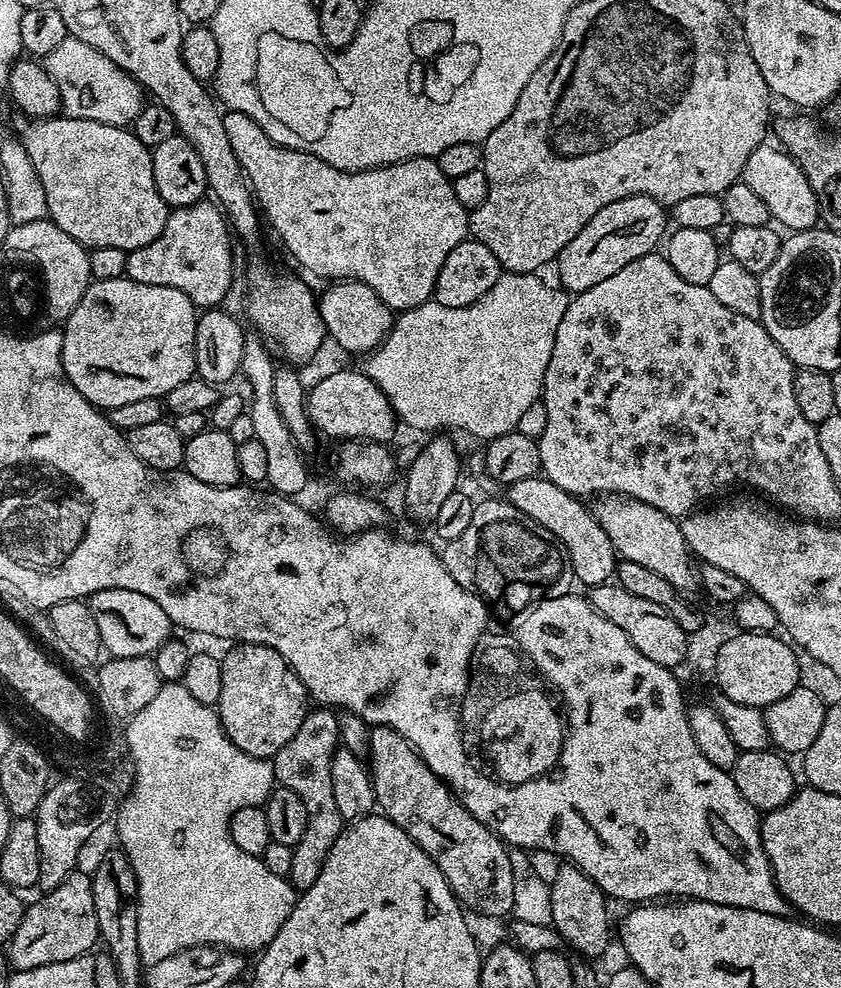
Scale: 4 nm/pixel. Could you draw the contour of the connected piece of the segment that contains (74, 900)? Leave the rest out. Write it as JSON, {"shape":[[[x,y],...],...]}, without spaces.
{"shape":[[[77,870],[58,887],[47,889],[41,900],[25,907],[22,922],[6,945],[6,959],[15,971],[34,970],[38,966],[73,960],[97,947],[100,932],[91,884],[91,875]]]}

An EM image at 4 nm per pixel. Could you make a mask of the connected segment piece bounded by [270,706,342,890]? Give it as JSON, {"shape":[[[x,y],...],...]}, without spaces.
{"shape":[[[316,706],[313,709],[313,712],[312,709],[305,711],[302,726],[298,726],[294,738],[290,738],[290,742],[286,742],[286,746],[282,746],[282,750],[278,750],[278,754],[270,761],[272,772],[276,775],[276,784],[281,788],[294,790],[294,794],[298,794],[302,802],[306,802],[308,811],[308,829],[294,849],[294,866],[290,866],[290,883],[297,890],[309,888],[314,886],[314,882],[318,882],[318,874],[322,874],[322,866],[330,854],[330,846],[334,846],[342,827],[330,782],[330,766],[340,744],[340,716],[327,706]]]}

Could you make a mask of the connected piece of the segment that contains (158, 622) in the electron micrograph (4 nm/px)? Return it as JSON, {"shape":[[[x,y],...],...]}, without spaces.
{"shape":[[[98,590],[87,597],[86,602],[94,614],[94,622],[98,622],[98,634],[102,634],[104,652],[109,657],[152,656],[169,640],[171,632],[168,631],[174,628],[166,610],[162,610],[154,598],[146,598],[146,594],[134,590]]]}

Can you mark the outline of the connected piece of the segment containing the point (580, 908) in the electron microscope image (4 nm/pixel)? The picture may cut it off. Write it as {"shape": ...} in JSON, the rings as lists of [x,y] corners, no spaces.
{"shape":[[[561,863],[561,868],[550,876],[550,914],[552,927],[561,941],[569,944],[580,958],[600,956],[608,948],[608,904],[604,891],[574,864]]]}

